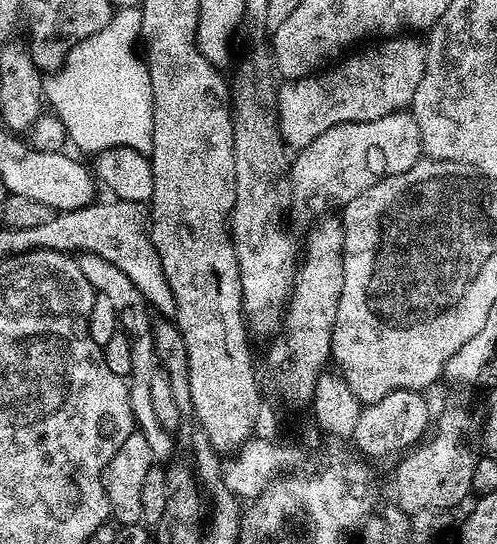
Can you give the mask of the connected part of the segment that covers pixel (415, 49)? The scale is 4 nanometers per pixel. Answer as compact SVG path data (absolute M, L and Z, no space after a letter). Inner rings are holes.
M403 34L379 39L366 47L370 46L371 48L366 48L363 52L351 51L345 58L339 59L333 66L317 74L303 76L301 80L286 80L283 88L281 85L277 89L278 130L283 141L291 149L307 148L316 138L320 138L320 134L324 134L324 130L332 130L332 126L340 126L344 122L368 122L384 118L384 114L409 109L416 94L416 86L420 86L420 78L424 78L425 43L413 35Z

